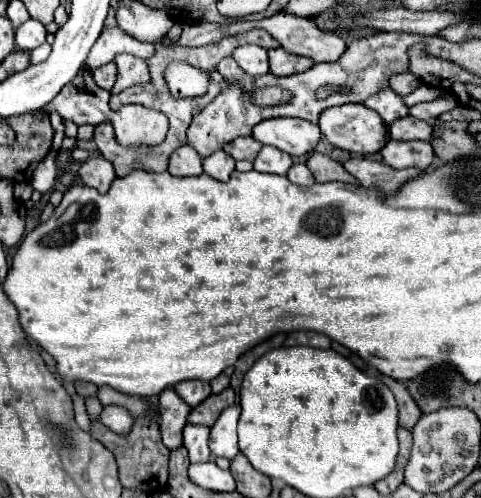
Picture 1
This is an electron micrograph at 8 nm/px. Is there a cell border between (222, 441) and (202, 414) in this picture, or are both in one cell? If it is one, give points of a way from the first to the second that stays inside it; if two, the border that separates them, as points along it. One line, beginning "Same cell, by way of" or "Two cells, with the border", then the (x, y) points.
Two cells, with the border (210, 427), (213, 427), (213, 424), (215, 424), (225, 408), (234, 404)

